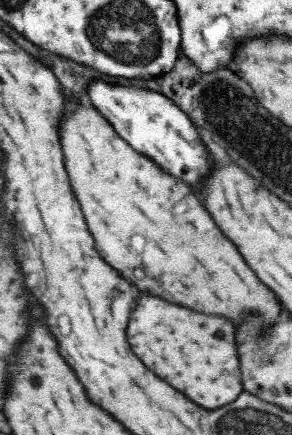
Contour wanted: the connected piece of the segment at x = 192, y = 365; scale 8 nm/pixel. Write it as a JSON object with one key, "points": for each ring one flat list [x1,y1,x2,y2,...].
{"points":[[140,297,130,313,126,339,134,355,150,371,204,409,226,405,242,391,234,327,226,319,192,313,190,309,166,303,158,297]]}

